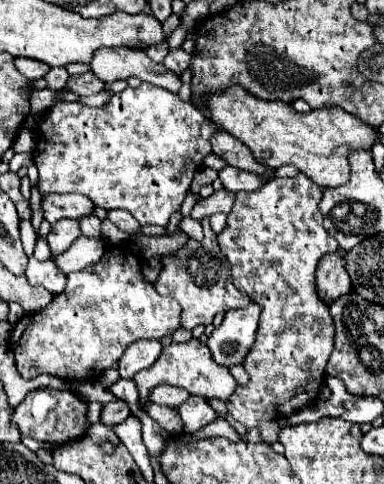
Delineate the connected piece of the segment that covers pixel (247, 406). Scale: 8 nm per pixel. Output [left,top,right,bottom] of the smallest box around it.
[218,174,338,444]

